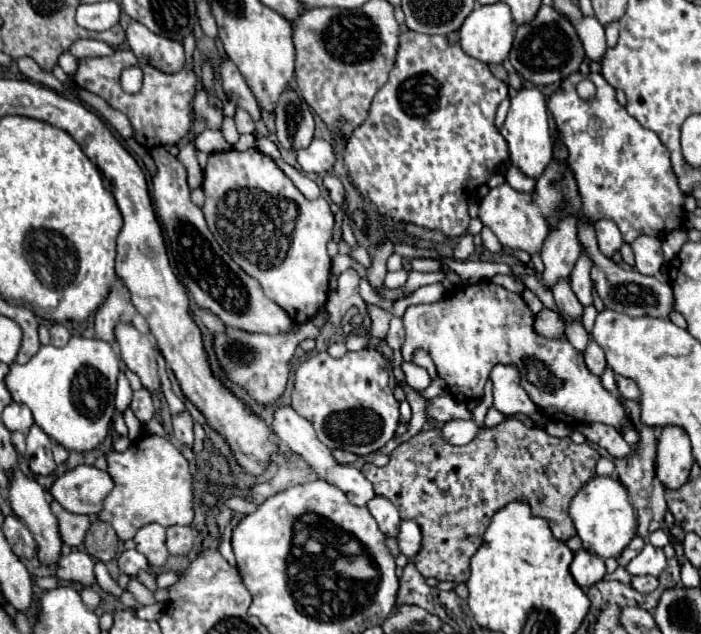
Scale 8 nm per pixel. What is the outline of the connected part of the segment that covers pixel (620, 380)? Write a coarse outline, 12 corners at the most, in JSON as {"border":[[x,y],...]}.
{"border":[[616,376],[622,398],[638,400],[640,388],[634,380]]}

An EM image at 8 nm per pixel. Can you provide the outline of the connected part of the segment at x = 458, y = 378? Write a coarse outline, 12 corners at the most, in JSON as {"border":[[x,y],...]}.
{"border":[[482,280],[408,306],[402,358],[432,354],[456,400],[496,364],[534,360],[548,420],[630,422],[568,340],[534,332],[522,296]]}

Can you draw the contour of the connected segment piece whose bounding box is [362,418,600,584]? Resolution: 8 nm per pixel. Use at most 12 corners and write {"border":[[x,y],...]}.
{"border":[[506,418],[466,446],[436,428],[364,464],[422,528],[424,578],[466,582],[492,516],[526,502],[576,536],[588,442]]}

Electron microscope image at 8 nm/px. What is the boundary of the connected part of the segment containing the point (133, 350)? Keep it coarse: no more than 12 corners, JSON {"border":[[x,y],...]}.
{"border":[[132,324],[114,334],[124,364],[150,392],[160,390],[154,346]]}

